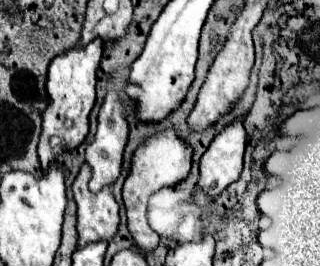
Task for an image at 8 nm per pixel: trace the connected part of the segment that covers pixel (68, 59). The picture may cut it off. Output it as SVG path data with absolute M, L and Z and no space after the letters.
M92 40L84 48L72 48L56 56L48 70L48 106L42 114L42 132L38 142L40 168L46 170L60 154L78 148L88 134L88 116L96 102L96 70L102 60L102 40Z

